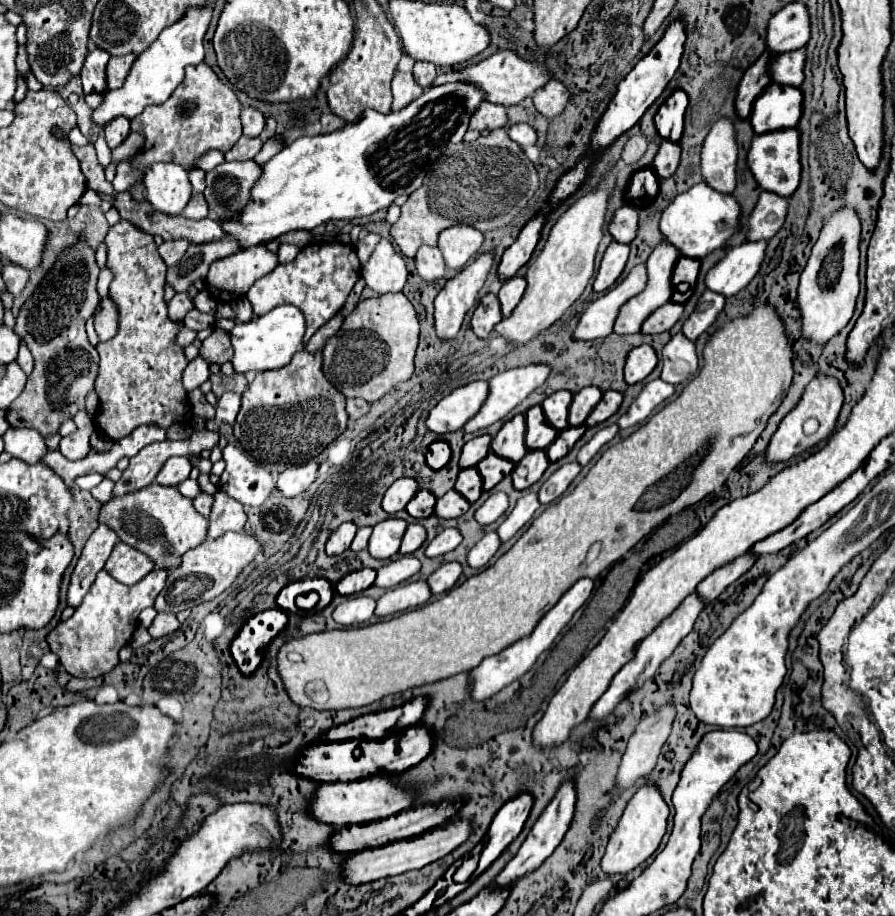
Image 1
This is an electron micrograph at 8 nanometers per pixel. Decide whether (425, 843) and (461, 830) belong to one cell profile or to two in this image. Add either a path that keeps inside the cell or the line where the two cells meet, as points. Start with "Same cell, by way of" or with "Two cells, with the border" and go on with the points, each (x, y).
Same cell, by way of (443, 835)

